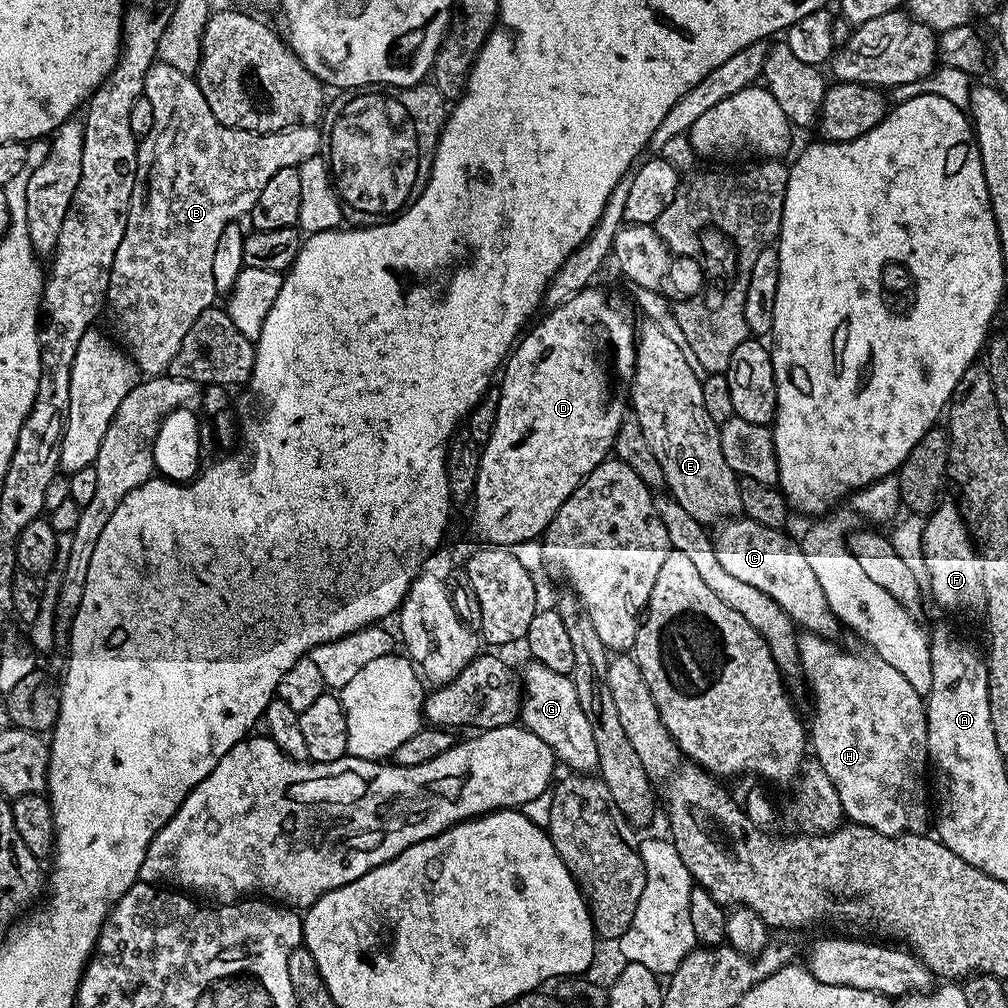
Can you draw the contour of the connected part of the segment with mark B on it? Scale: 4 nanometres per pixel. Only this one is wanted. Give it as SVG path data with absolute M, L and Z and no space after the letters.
M159 62L152 65L152 69L146 74L146 86L144 87L144 97L150 102L150 107L154 110L154 126L150 126L150 134L146 134L139 141L136 153L138 154L138 170L136 171L136 185L132 201L128 203L128 221L126 230L122 234L122 243L118 245L118 254L114 254L114 266L110 266L110 286L105 300L107 309L114 316L115 335L121 345L127 350L129 356L135 361L137 369L145 375L163 375L177 354L182 340L186 338L186 333L194 324L202 310L213 307L217 303L218 295L214 286L213 277L213 257L214 250L217 249L218 238L221 237L228 223L239 221L244 216L251 213L253 206L258 202L258 194L262 194L262 186L278 174L278 170L287 168L299 168L306 158L314 158L322 152L322 132L319 127L311 124L294 126L293 128L283 128L277 132L247 132L238 130L230 126L222 126L218 118L210 110L206 98L202 94L200 85L185 69L175 68L169 64Z

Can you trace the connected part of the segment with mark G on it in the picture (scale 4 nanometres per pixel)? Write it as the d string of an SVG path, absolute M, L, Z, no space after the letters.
M532 662L522 672L522 703L519 719L523 727L529 728L556 755L557 761L576 774L592 774L597 771L600 759L594 746L594 733L590 731L590 722L578 706L578 694L574 691L571 676L554 674L546 666Z

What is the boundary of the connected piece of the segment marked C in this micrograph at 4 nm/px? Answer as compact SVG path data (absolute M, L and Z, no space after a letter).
M732 518L721 523L715 532L718 562L722 562L727 573L774 598L774 602L778 602L778 606L790 617L792 623L805 633L836 638L842 632L841 625L826 602L826 594L822 594L822 585L818 583L814 569L810 562L806 562L805 552L795 539L791 540L787 536L787 531L762 526L747 518Z

